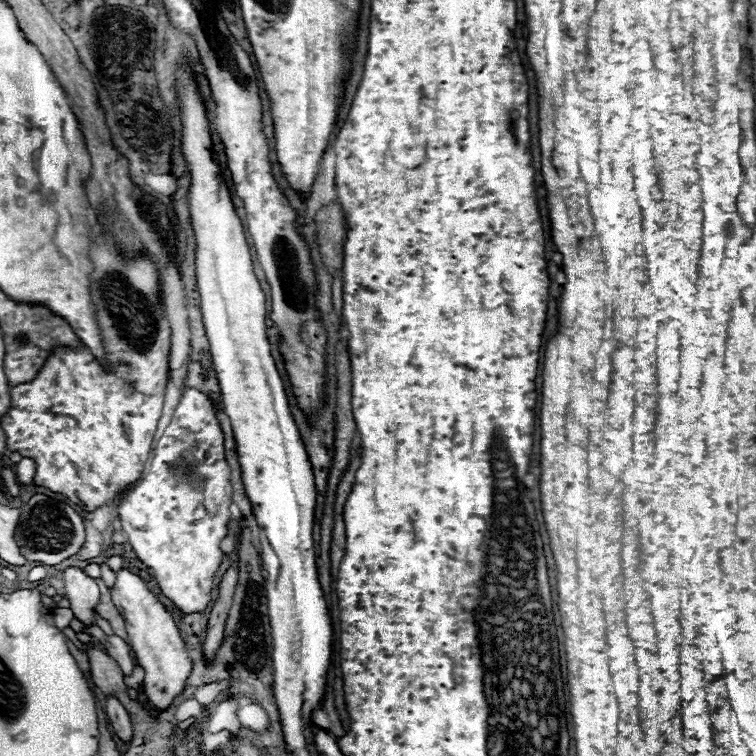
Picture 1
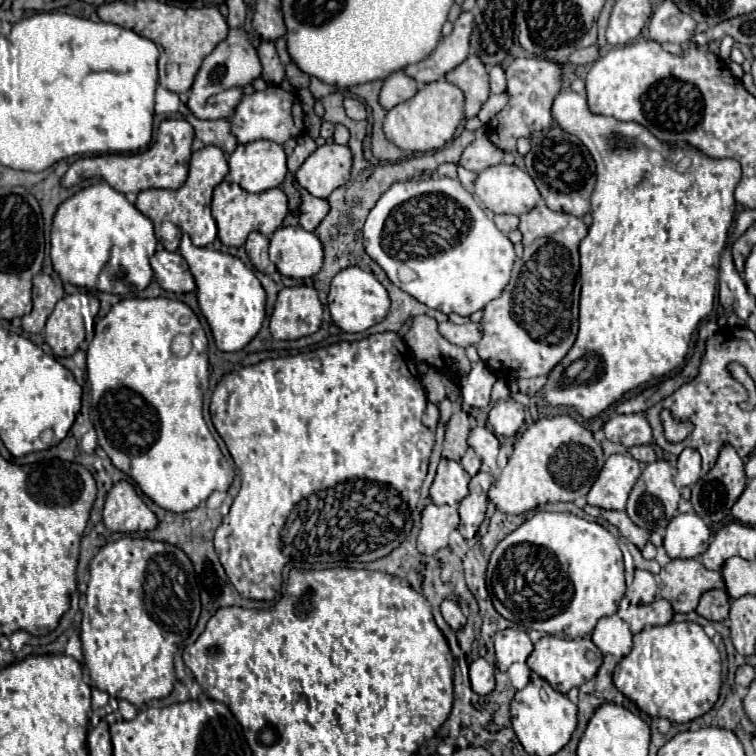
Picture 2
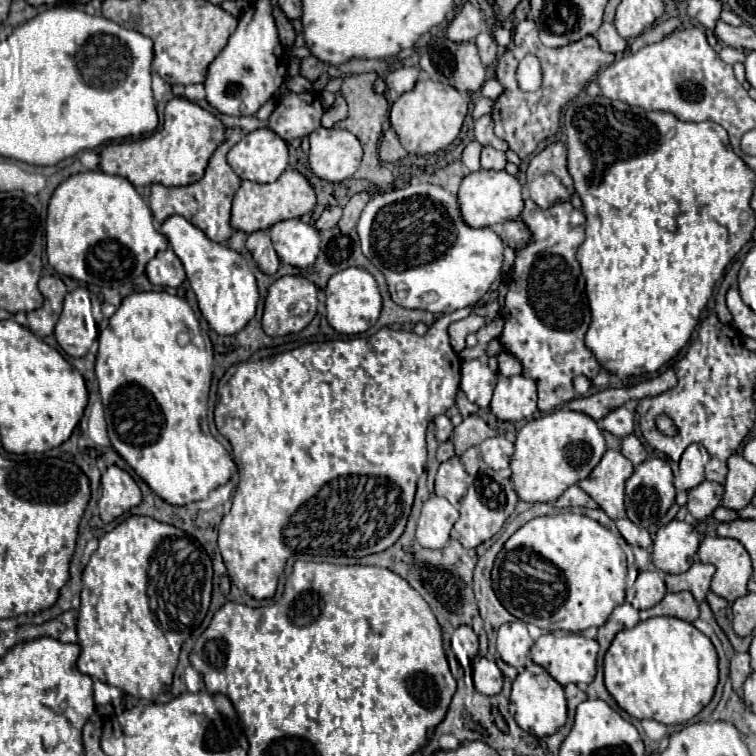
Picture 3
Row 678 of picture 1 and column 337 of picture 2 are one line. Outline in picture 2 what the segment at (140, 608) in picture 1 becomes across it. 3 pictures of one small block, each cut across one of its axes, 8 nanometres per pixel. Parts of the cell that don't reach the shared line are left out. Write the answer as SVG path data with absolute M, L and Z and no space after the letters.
M324 144L318 146L300 166L296 180L300 188L316 198L328 198L332 190L350 180L352 152L348 146Z

